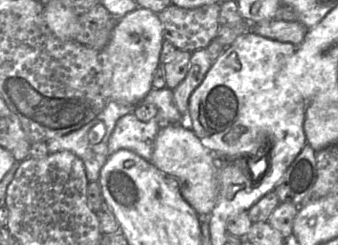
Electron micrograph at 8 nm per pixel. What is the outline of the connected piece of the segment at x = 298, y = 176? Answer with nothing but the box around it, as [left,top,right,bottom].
[275,144,317,207]

